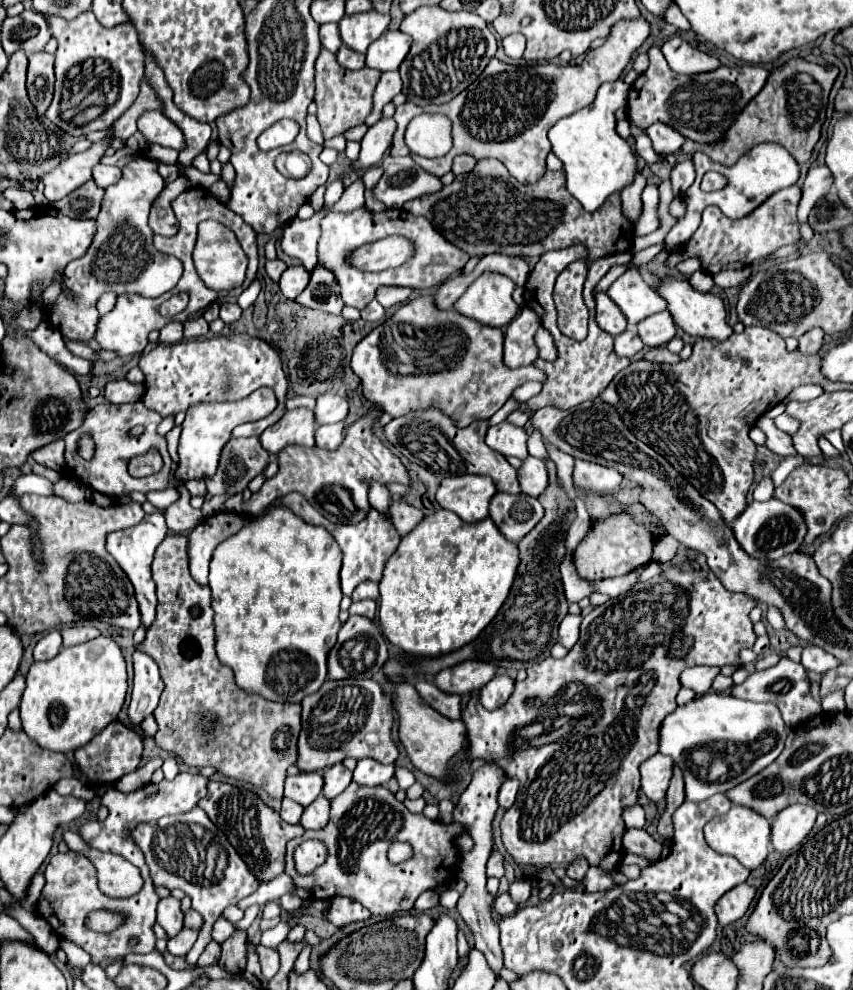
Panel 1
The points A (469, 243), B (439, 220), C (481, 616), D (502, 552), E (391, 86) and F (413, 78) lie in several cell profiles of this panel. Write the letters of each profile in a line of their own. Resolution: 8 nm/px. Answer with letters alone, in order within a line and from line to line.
A B
C D
E
F

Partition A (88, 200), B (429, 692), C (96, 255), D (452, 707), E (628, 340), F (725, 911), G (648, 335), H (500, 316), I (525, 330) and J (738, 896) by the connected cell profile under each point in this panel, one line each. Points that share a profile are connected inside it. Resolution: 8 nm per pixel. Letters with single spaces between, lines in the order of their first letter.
A
B D
C
E
F J
G
H
I

